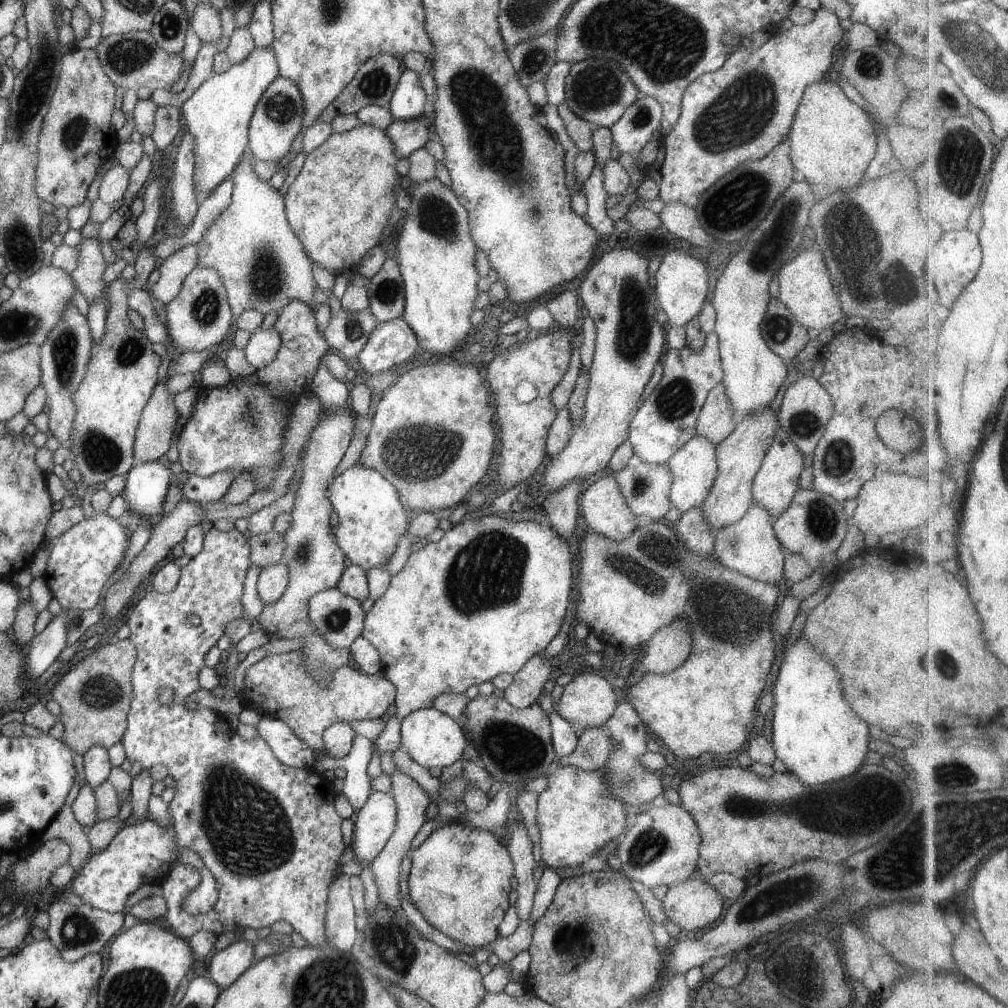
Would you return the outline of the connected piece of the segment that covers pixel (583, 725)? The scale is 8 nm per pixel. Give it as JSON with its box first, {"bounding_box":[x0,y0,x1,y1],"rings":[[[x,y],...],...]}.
{"bounding_box":[555,673,613,730],"rings":[[[579,673],[564,685],[555,712],[577,730],[600,727],[613,714],[613,685],[602,676]]]}

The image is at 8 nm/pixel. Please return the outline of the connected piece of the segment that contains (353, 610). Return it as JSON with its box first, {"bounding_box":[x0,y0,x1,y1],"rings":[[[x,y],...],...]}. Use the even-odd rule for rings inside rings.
{"bounding_box":[307,586,364,649],"rings":[[[335,586],[308,598],[307,618],[331,648],[347,649],[363,630],[364,612],[358,600],[343,596]]]}

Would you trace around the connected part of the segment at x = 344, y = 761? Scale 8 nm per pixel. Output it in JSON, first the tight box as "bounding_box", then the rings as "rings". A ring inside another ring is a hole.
{"bounding_box":[314,734,374,811],"rings":[[[355,734],[350,751],[345,756],[331,758],[325,755],[325,757],[317,759],[314,763],[314,769],[319,773],[330,771],[337,767],[345,770],[340,794],[357,811],[373,791],[370,776],[366,771],[373,749],[374,744],[369,739]]]}

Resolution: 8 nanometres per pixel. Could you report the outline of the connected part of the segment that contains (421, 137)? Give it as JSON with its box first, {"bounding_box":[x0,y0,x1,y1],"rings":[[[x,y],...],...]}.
{"bounding_box":[385,113,430,157],"rings":[[[424,113],[414,119],[393,119],[385,129],[387,136],[394,146],[394,153],[408,157],[411,152],[423,147],[427,142],[427,124],[430,122],[429,113]]]}

